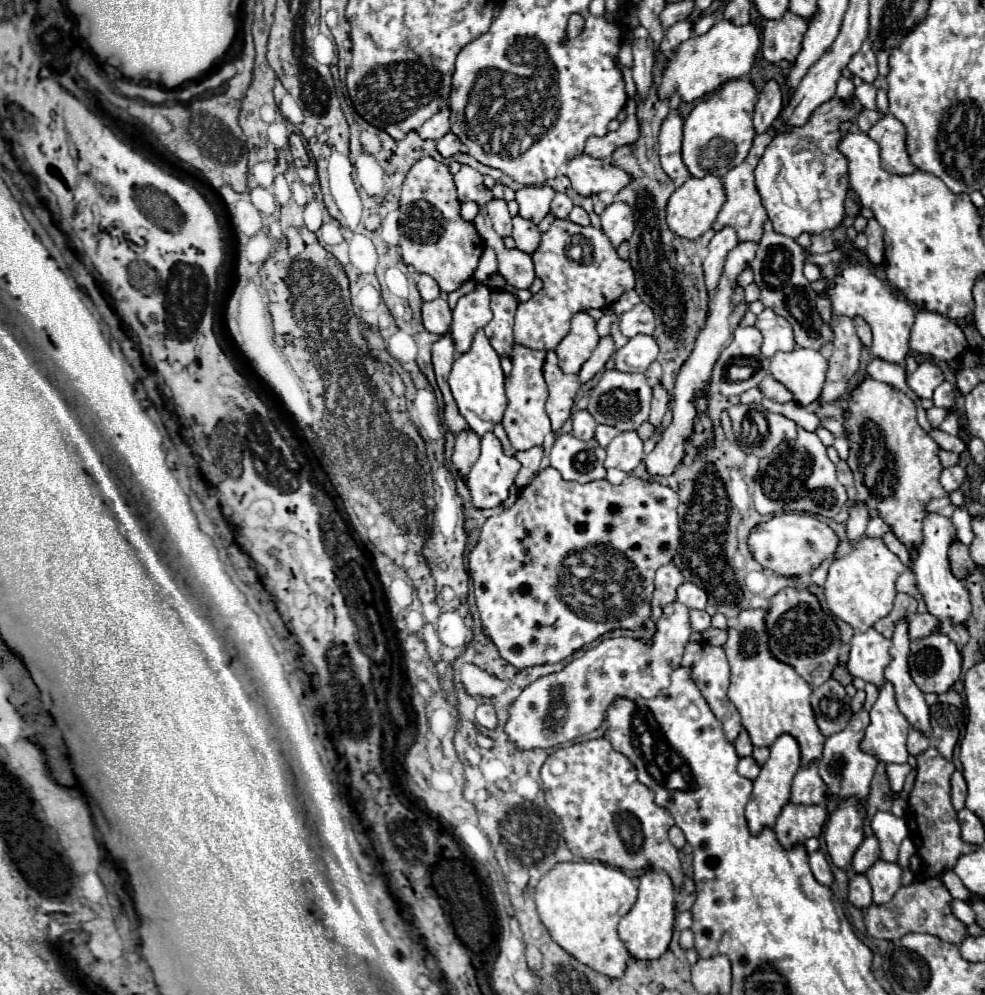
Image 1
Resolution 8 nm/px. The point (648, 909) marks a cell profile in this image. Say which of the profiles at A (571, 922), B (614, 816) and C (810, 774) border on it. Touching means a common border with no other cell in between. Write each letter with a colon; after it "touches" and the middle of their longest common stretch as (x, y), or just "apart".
A: touches (623, 916)
B: touches (669, 876)
C: apart

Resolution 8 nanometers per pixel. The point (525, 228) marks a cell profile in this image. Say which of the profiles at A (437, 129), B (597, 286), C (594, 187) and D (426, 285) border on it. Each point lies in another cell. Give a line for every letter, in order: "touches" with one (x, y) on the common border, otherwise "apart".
A: apart
B: touches (538, 244)
C: apart
D: apart

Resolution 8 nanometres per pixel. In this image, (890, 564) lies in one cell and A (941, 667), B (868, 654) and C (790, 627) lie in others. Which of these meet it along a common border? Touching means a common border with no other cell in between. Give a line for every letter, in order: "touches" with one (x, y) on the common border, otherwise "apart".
A: apart
B: touches (864, 630)
C: touches (829, 611)

